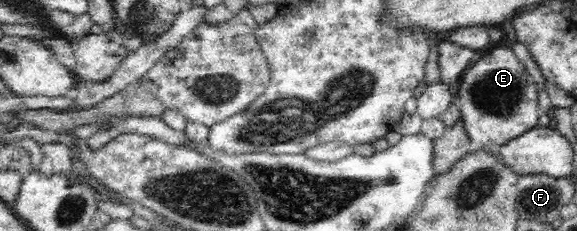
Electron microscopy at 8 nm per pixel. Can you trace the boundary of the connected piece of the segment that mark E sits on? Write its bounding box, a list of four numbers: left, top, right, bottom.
[454,46,539,153]

